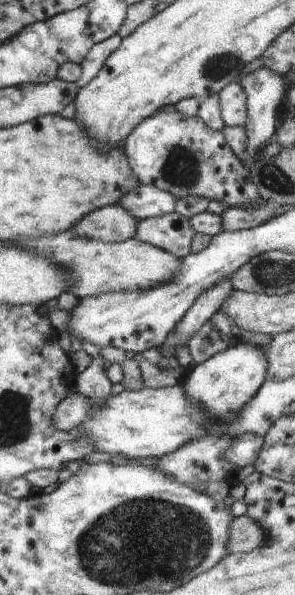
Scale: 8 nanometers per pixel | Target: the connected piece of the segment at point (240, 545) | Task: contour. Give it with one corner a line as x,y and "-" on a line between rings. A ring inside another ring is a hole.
247,515
234,517
228,533
229,538
226,544
227,555
235,553
247,554
255,547
264,545
266,541
263,531

